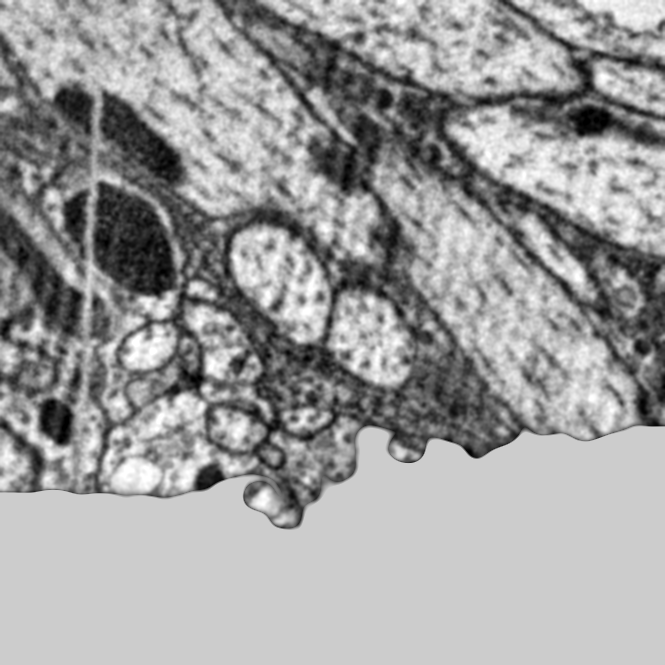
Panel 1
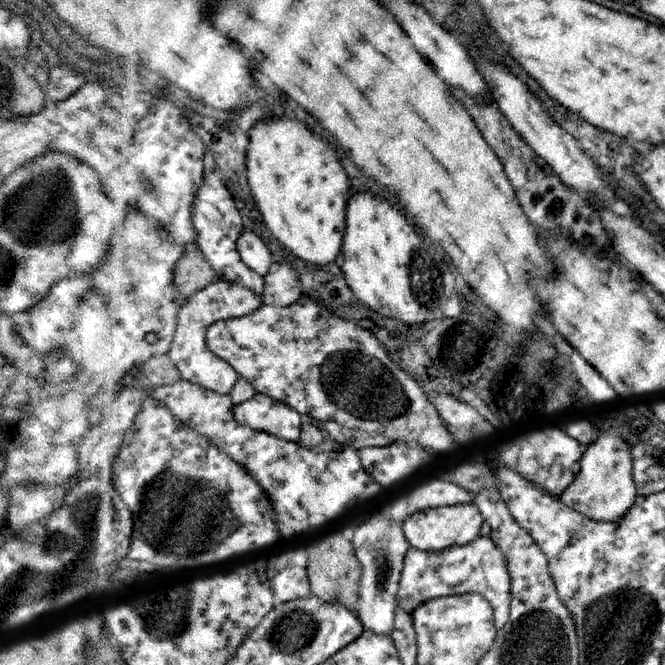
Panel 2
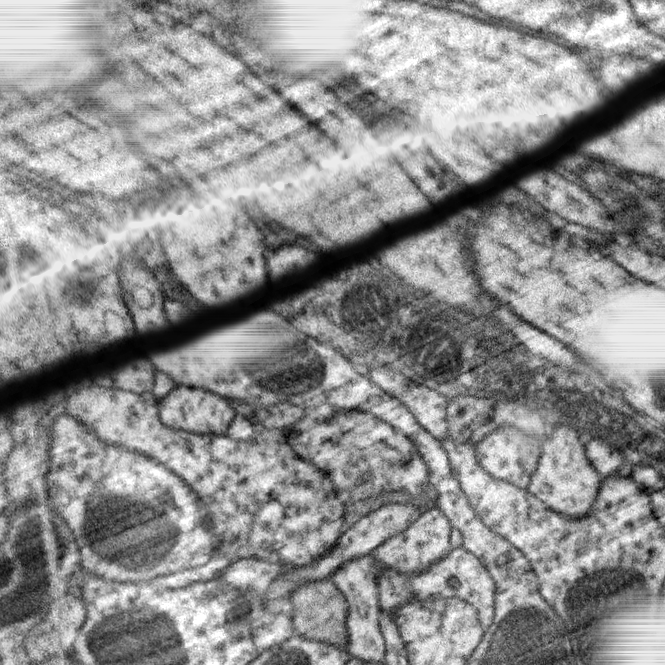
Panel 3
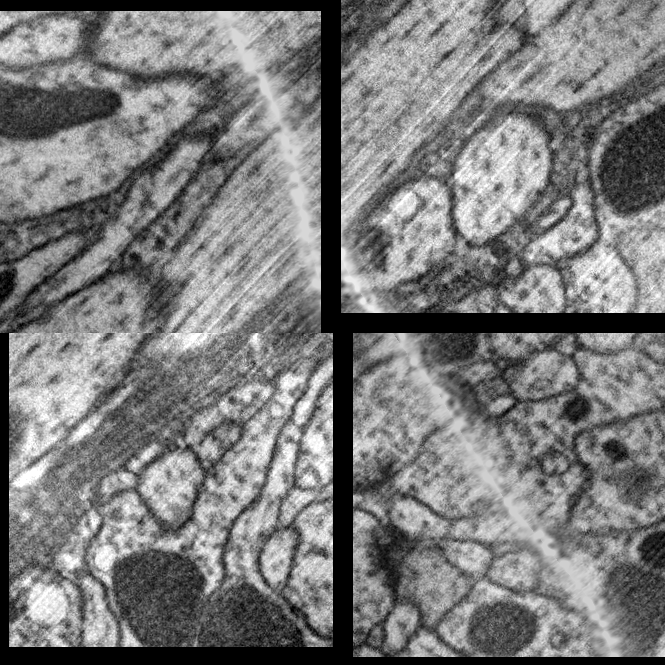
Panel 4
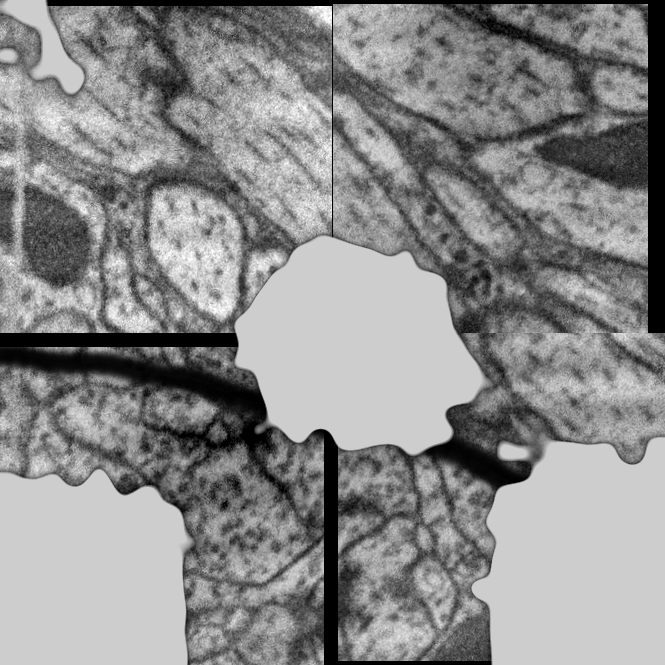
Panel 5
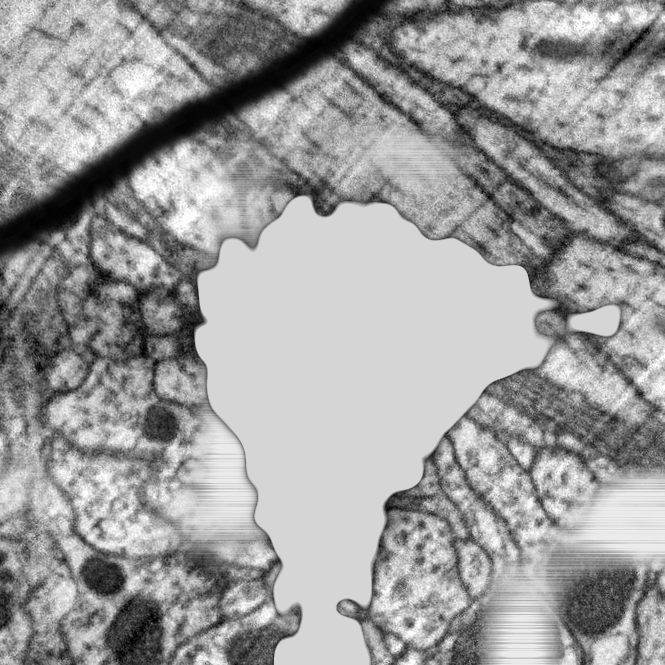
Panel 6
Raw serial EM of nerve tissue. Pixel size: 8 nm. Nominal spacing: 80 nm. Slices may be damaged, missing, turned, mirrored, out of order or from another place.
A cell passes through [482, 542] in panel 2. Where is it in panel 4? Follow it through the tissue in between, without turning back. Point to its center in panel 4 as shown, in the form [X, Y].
[275, 555]

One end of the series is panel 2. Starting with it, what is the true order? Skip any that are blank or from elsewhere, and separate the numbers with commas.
2, 3, 5, 4, 6, 1

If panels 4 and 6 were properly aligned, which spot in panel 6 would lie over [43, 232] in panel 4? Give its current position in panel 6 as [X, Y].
[624, 177]

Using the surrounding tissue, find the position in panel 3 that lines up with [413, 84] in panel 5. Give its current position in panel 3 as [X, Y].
[400, 87]

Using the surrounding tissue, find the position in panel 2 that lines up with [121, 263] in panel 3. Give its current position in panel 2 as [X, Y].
[205, 195]

